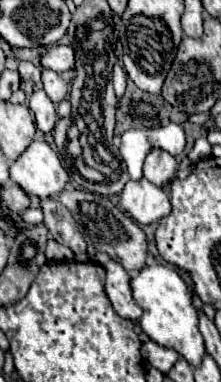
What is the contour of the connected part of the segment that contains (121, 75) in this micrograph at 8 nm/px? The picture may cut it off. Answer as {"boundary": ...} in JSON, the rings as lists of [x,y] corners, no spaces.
{"boundary":[[[116,64],[114,68],[114,92],[116,92],[116,110],[120,108],[120,100],[122,100],[122,94],[126,90],[126,72],[122,70],[120,64]]]}

